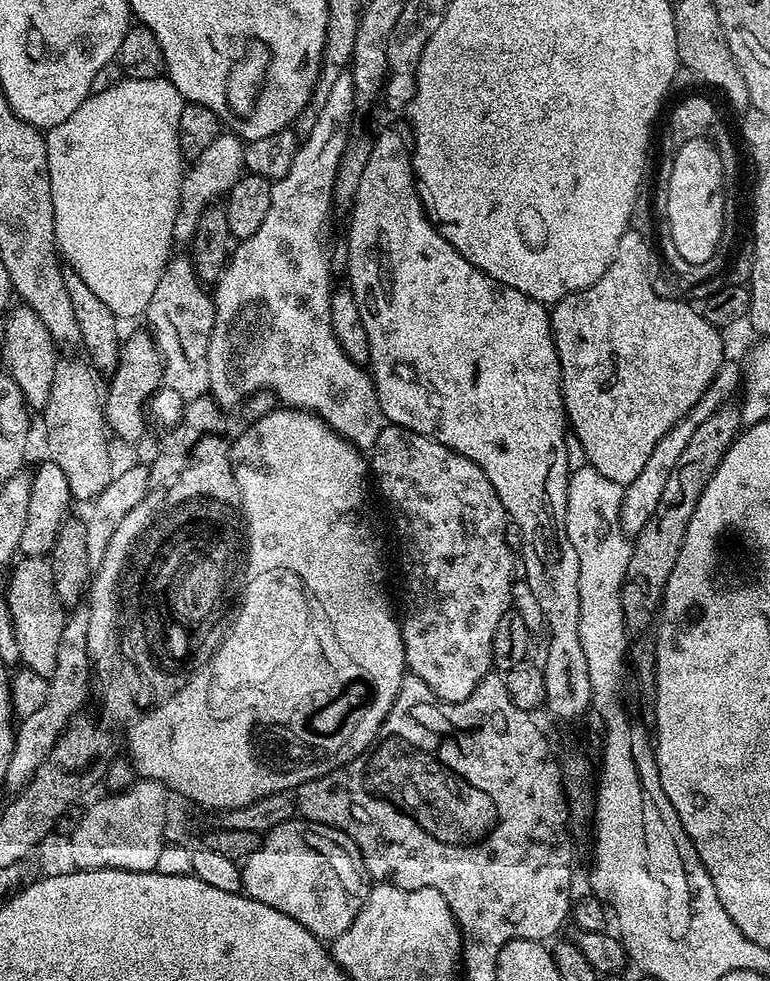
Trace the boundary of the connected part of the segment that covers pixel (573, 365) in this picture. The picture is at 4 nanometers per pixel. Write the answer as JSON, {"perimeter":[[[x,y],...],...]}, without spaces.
{"perimeter":[[[635,230],[624,232],[616,247],[616,257],[610,262],[606,274],[602,274],[602,278],[598,278],[594,286],[586,286],[586,290],[578,290],[551,305],[550,308],[552,337],[556,343],[556,353],[560,363],[560,388],[564,392],[564,414],[570,425],[570,431],[578,434],[578,442],[582,442],[582,450],[586,450],[586,458],[591,468],[598,470],[598,474],[606,474],[610,482],[618,482],[625,486],[634,482],[638,474],[642,474],[642,466],[646,466],[646,458],[650,458],[650,450],[654,450],[657,442],[688,414],[694,402],[698,402],[698,398],[706,394],[710,382],[714,382],[714,374],[718,374],[718,370],[726,362],[724,340],[720,337],[723,336],[721,329],[706,322],[692,304],[690,306],[680,300],[667,300],[652,289],[652,280],[648,277],[648,263],[652,260],[652,250],[654,254],[653,245],[651,246],[644,241],[642,233]]]}

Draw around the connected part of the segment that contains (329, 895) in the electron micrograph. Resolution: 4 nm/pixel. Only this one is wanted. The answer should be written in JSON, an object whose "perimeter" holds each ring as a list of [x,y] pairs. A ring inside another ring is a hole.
{"perimeter":[[[293,818],[270,829],[261,839],[258,850],[254,850],[254,854],[243,861],[240,877],[243,895],[294,918],[294,922],[306,926],[310,934],[325,942],[336,940],[338,934],[345,932],[350,922],[354,922],[369,890],[369,885],[364,884],[364,862],[356,843],[342,830],[315,824],[303,818]]]}

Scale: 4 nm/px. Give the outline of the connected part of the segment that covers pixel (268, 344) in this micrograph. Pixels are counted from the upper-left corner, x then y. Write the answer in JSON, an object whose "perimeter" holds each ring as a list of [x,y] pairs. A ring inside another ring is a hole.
{"perimeter":[[[345,70],[334,78],[334,86],[330,86],[330,94],[326,94],[326,102],[322,105],[322,111],[316,116],[314,130],[310,130],[310,134],[305,140],[299,141],[299,148],[294,154],[290,170],[287,171],[284,178],[273,183],[272,193],[270,194],[270,211],[266,214],[262,226],[258,226],[258,230],[254,230],[254,234],[250,234],[250,238],[239,241],[233,247],[228,263],[224,265],[224,273],[220,275],[219,280],[214,285],[216,313],[214,314],[214,326],[212,327],[210,346],[208,347],[208,369],[210,370],[208,392],[212,399],[220,405],[221,409],[228,410],[228,408],[238,407],[239,404],[241,407],[254,392],[270,391],[276,395],[277,401],[281,405],[300,408],[303,412],[312,412],[319,420],[327,422],[339,436],[346,438],[354,447],[361,450],[371,450],[378,438],[380,429],[384,427],[386,421],[380,409],[378,394],[369,369],[354,363],[344,353],[342,346],[338,346],[338,338],[334,338],[334,330],[330,326],[330,302],[332,301],[334,285],[332,285],[332,272],[328,269],[328,252],[324,249],[324,227],[328,224],[328,215],[333,215],[334,212],[332,202],[334,178],[338,174],[338,162],[342,162],[342,150],[346,148],[346,142],[354,127],[352,116],[355,117],[356,115],[354,82],[352,81],[351,71]]]}

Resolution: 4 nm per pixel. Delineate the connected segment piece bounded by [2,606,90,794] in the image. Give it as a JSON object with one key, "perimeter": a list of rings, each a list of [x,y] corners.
{"perimeter":[[[77,606],[67,613],[62,630],[62,638],[58,642],[58,666],[54,666],[54,674],[48,677],[46,702],[30,718],[20,720],[14,732],[10,766],[6,770],[6,778],[2,781],[3,787],[9,788],[9,793],[15,794],[25,788],[31,776],[42,765],[55,743],[64,732],[72,716],[81,705],[81,696],[89,690],[90,671],[87,654],[87,626],[90,621],[88,609]]]}

